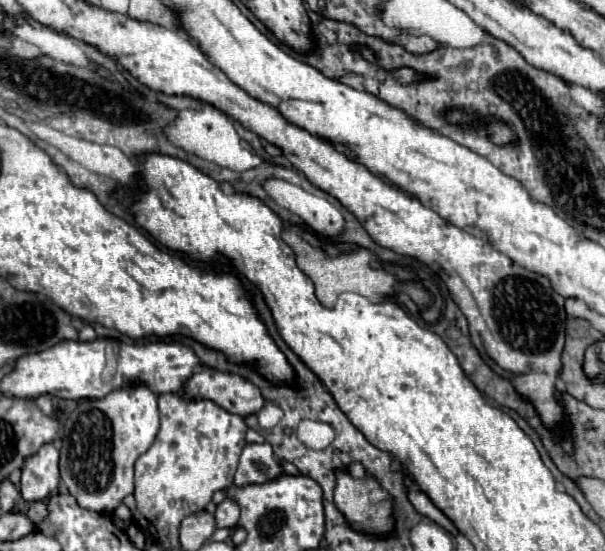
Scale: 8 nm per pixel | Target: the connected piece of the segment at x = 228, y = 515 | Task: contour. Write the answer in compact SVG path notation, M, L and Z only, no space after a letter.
M226 498L222 504L218 504L214 518L216 518L218 528L224 528L224 526L234 528L240 518L240 506L232 498Z

